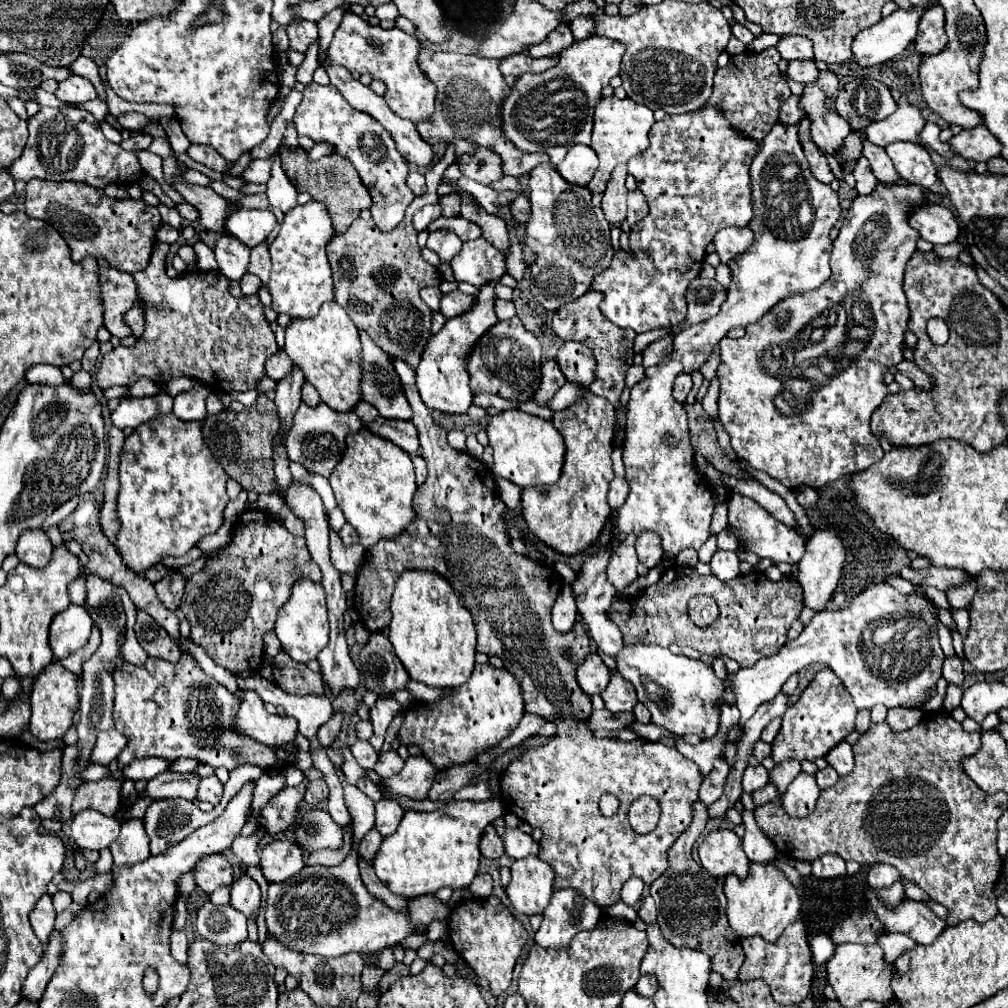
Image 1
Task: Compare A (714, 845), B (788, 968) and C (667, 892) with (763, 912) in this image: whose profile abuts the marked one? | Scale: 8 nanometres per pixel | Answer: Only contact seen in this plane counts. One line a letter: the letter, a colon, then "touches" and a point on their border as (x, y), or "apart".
A: touches (740, 877)
B: touches (777, 938)
C: touches (726, 915)

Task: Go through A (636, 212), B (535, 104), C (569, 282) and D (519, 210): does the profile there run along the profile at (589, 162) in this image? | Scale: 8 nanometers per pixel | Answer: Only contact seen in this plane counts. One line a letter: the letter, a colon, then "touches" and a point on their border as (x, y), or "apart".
A: apart
B: touches (580, 144)
C: touches (567, 180)
D: apart

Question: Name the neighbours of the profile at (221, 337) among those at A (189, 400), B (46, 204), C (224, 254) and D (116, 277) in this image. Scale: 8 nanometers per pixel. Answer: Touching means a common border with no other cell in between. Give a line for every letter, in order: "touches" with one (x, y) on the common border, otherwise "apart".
A: touches (204, 384)
B: touches (148, 261)
C: touches (223, 274)
D: touches (136, 287)

